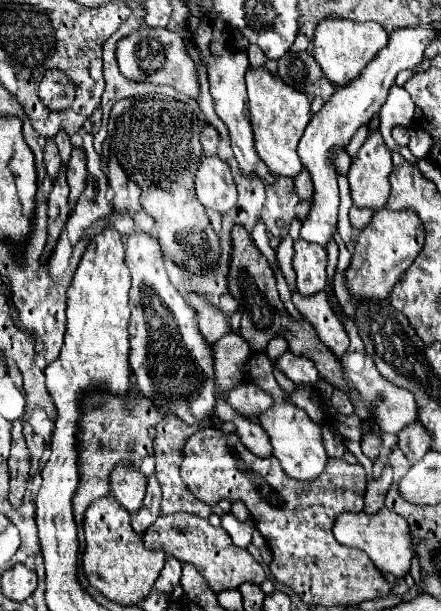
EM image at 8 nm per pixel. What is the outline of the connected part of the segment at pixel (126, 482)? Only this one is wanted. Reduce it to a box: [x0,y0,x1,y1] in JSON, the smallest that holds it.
[111,462,147,514]

